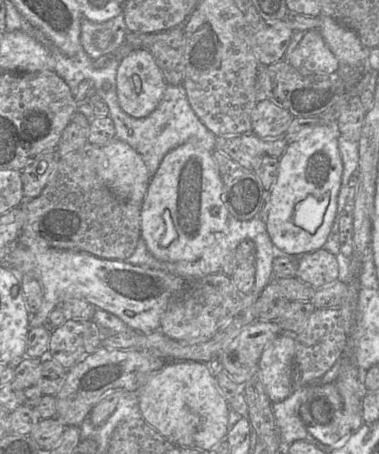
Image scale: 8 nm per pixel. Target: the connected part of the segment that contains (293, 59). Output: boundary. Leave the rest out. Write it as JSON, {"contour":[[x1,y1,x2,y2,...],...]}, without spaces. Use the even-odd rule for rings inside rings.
{"contour":[[317,29,306,31,292,54,284,60,298,70,334,74,339,69,338,59]]}

